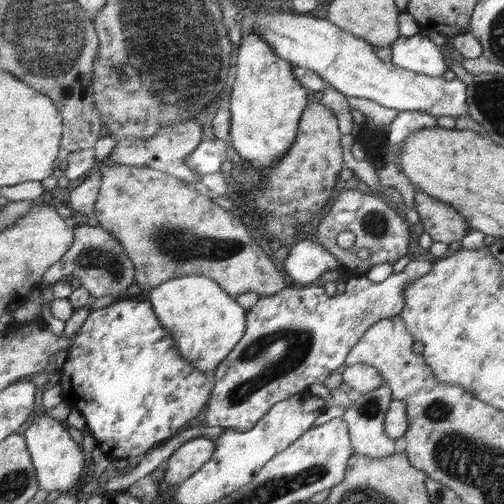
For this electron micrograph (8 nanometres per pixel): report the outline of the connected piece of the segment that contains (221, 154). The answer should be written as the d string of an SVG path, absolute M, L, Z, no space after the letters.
M204 140L200 146L188 156L188 165L200 175L212 174L220 171L222 162L228 158L226 155L226 141L224 140Z

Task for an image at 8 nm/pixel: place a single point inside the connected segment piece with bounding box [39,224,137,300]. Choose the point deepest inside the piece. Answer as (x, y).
(97, 261)

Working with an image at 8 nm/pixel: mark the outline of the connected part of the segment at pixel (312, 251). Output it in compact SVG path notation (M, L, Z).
M305 239L290 247L283 263L284 271L296 286L310 285L326 273L345 273L339 268L337 258L318 241Z

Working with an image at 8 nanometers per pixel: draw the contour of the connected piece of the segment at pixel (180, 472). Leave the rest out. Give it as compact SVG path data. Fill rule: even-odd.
M197 437L185 442L166 461L165 480L171 488L176 488L184 480L188 480L194 472L198 472L216 451L217 443L210 438Z

